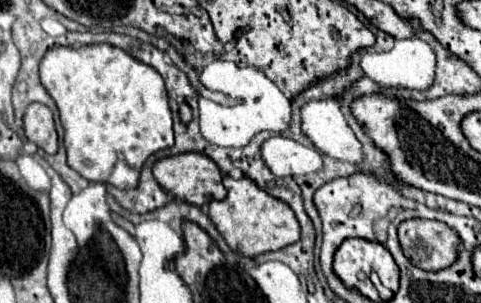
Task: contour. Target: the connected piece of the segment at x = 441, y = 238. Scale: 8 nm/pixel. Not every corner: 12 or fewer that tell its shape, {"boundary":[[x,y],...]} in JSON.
{"boundary":[[400,223],[404,255],[424,271],[458,259],[460,237],[446,223]]}

